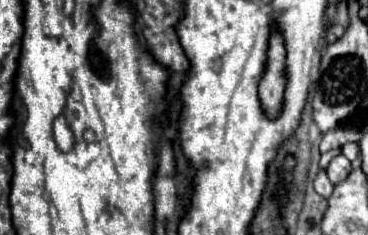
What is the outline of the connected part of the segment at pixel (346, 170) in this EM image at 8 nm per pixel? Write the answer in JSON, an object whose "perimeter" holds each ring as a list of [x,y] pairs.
{"perimeter":[[[338,154],[336,158],[332,158],[330,166],[328,166],[328,178],[332,184],[340,184],[348,178],[352,166],[350,166],[350,160],[344,156],[344,154]]]}

